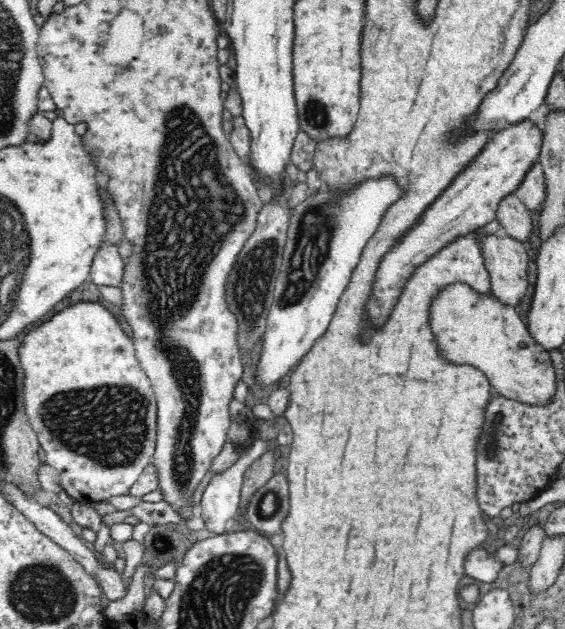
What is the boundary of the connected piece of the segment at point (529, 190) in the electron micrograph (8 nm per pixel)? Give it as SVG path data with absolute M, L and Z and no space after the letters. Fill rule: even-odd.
M540 163L526 174L525 182L519 186L515 196L530 210L543 210L549 196L546 175Z

